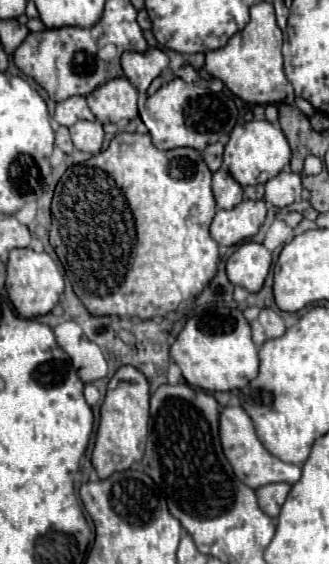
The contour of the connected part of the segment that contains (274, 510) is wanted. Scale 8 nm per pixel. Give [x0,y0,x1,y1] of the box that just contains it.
[256,483,292,519]

